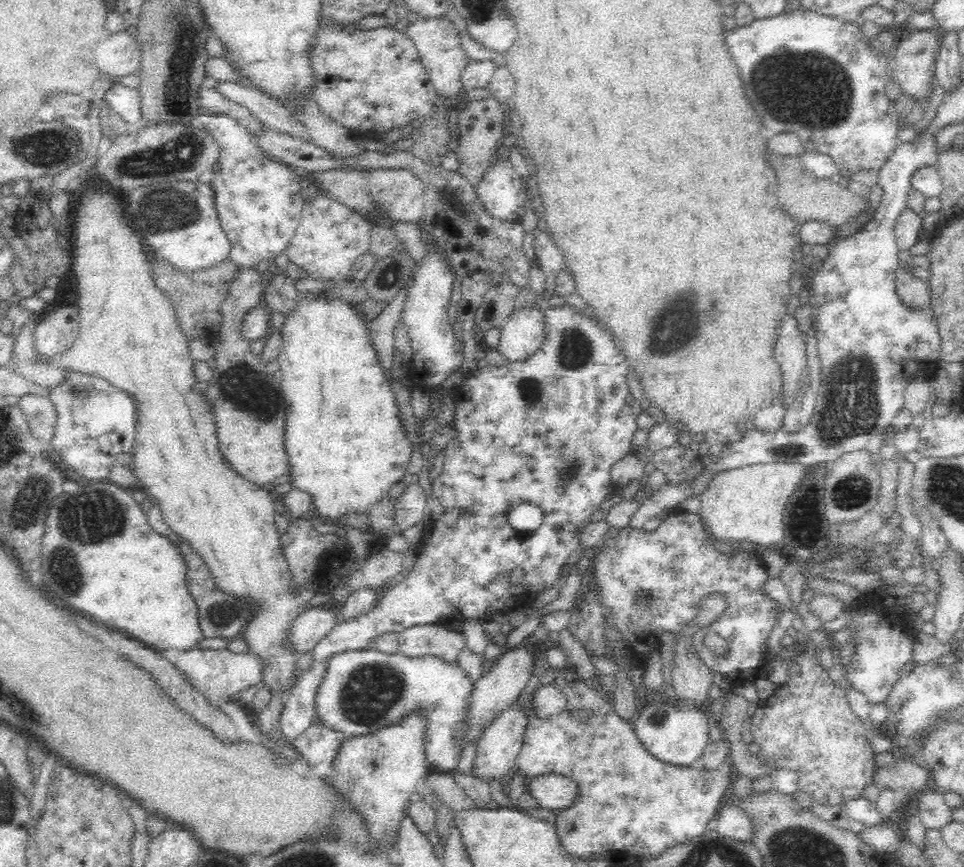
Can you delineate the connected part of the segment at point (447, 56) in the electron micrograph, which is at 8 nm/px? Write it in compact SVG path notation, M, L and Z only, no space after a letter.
M444 16L438 18L419 17L412 23L409 23L404 33L415 42L421 61L434 87L434 93L443 99L458 99L463 90L462 75L470 61L466 52L460 46L458 30Z

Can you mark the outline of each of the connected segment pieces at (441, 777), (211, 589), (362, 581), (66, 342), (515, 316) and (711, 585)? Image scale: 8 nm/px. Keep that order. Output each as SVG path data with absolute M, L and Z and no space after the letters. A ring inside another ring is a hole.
M453 772L430 774L424 778L421 785L425 790L434 790L453 812L477 808L474 800L456 782Z
M183 538L180 546L189 566L189 589L194 600L198 603L205 637L214 638L218 636L225 640L234 637L239 638L246 626L250 626L257 614L265 609L265 606L263 606L265 599L261 598L261 595L256 597L254 594L232 594L228 590L224 590L217 585L217 579L214 578L209 563L197 550L194 550L192 544Z
M381 548L370 555L359 569L353 572L346 582L350 590L370 586L381 589L401 577L402 553Z
M76 305L49 307L45 316L31 327L36 350L38 353L54 355L70 349L78 337L80 324Z
M534 302L530 306L515 308L512 314L508 314L497 346L507 361L522 361L539 350L545 338L545 312Z
M684 510L669 511L661 517L661 522L655 530L645 530L643 528L623 527L614 537L604 540L602 546L597 548L595 561L595 575L601 580L603 588L604 604L598 603L592 595L587 594L587 590L578 602L581 604L576 611L571 614L570 624L567 630L570 631L588 654L606 655L604 639L602 639L604 612L611 614L612 621L620 629L625 640L630 644L635 654L640 656L650 656L659 646L659 637L663 630L669 630L676 633L687 625L693 625L696 620L702 601L710 595L720 595L726 603L726 608L716 616L717 618L710 622L708 627L697 628L694 630L693 641L700 658L704 664L713 672L719 680L727 681L734 686L741 685L746 679L744 672L757 668L759 673L762 667L769 663L763 658L766 642L772 628L775 626L777 616L779 615L779 605L772 599L762 595L760 586L766 580L766 567L761 557L747 549L739 548L726 554L718 551L712 546L708 537L708 531L703 519L699 513L687 512ZM679 568L677 573L672 569ZM713 632L719 634L726 640L729 646L729 655L727 657L718 657L703 643L703 638Z

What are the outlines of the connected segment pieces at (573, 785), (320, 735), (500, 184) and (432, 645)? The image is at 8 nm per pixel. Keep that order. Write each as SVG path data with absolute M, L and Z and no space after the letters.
M547 774L526 779L529 793L536 798L542 809L561 809L574 807L580 802L581 784L562 774Z
M321 721L310 722L298 736L291 741L295 750L304 757L307 767L319 776L331 780L337 775L333 760L345 741L344 734L326 726Z
M496 156L476 182L475 191L482 208L490 217L505 222L523 216L524 183L508 158Z
M443 624L412 626L396 633L396 641L403 655L432 654L446 662L456 661L456 654L466 645L464 635L444 628Z

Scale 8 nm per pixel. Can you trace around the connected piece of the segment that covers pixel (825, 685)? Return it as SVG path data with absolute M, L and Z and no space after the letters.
M804 630L804 635L808 637L806 642L798 643L796 650L791 647L790 649L784 650L783 654L777 659L778 662L782 662L787 667L788 678L783 684L778 684L776 690L774 690L774 694L768 699L760 702L757 706L754 714L752 714L752 717L749 720L746 736L751 741L758 743L758 746L760 746L760 757L768 762L768 764L772 765L774 769L790 769L795 773L798 773L797 790L807 792L810 796L810 800L822 804L845 805L848 800L860 798L867 786L873 784L874 772L876 772L877 769L875 752L873 751L872 743L869 742L869 733L864 727L863 720L852 711L852 708L846 699L845 690L830 678L828 669L823 668L820 665L820 652L818 653L818 646L810 639L810 633Z

